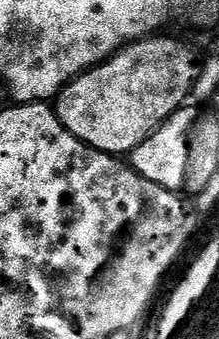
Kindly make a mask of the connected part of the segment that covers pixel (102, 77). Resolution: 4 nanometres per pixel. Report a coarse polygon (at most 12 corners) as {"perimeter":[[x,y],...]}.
{"perimeter":[[137,39],[71,80],[55,116],[130,156],[195,90],[179,39]]}

